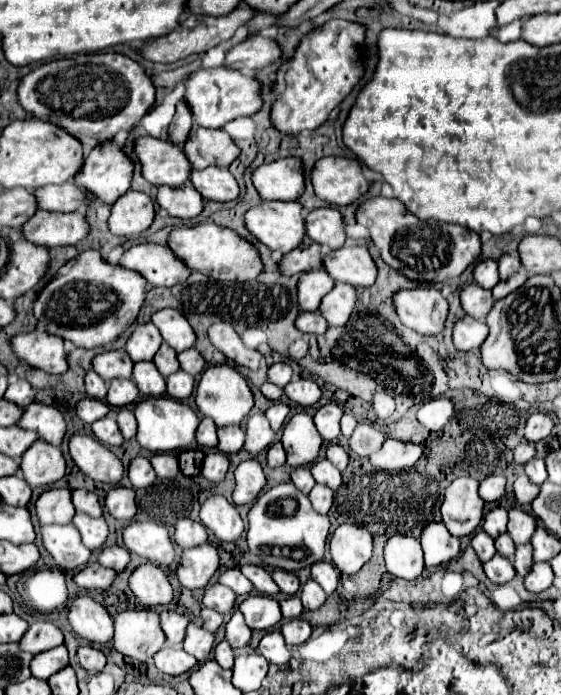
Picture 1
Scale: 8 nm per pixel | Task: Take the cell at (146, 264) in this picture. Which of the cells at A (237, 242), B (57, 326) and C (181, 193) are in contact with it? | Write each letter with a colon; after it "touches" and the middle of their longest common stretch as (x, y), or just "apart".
A: touches (179, 257)
B: touches (135, 271)
C: apart

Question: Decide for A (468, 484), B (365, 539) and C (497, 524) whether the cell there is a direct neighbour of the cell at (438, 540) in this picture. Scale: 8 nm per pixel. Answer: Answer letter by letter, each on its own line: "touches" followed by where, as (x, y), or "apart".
A: touches (449, 531)
B: apart
C: apart

